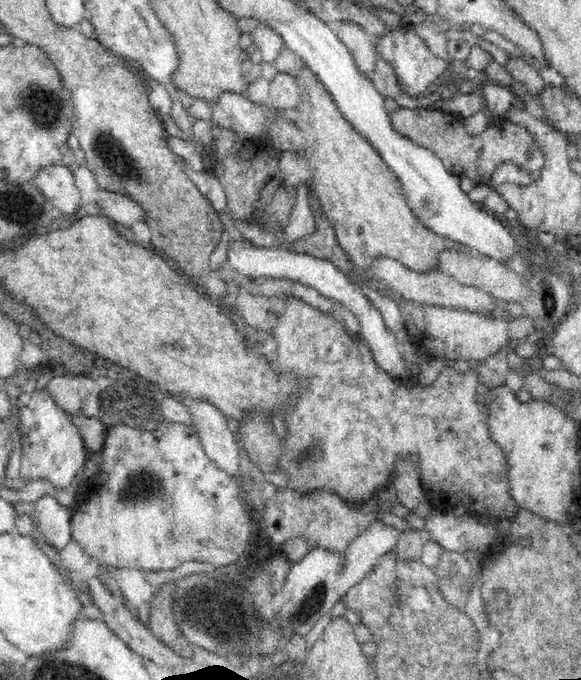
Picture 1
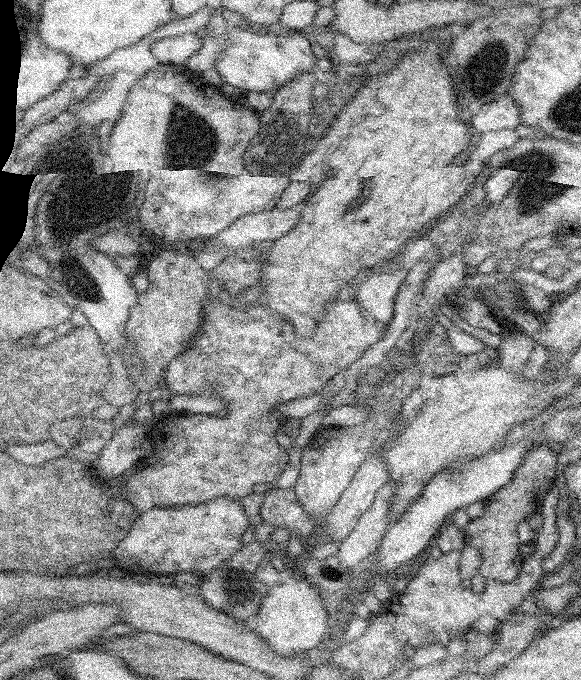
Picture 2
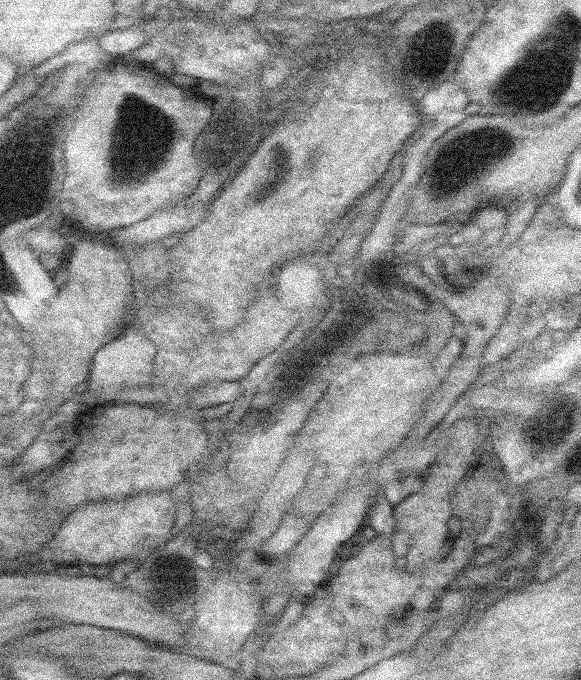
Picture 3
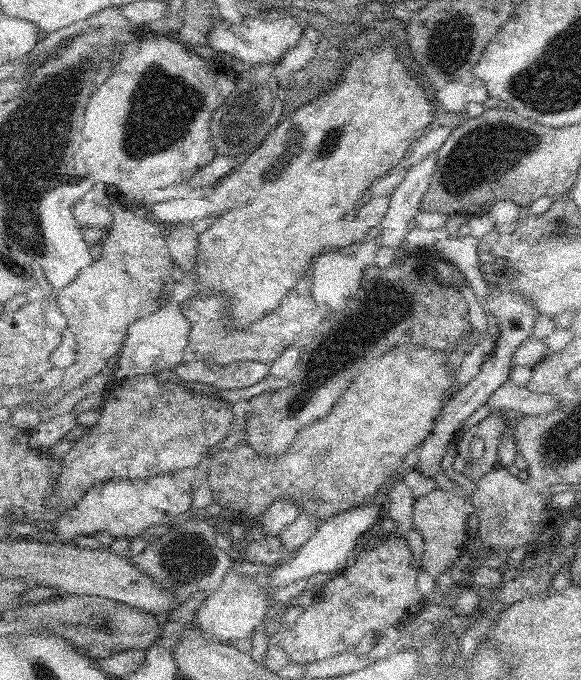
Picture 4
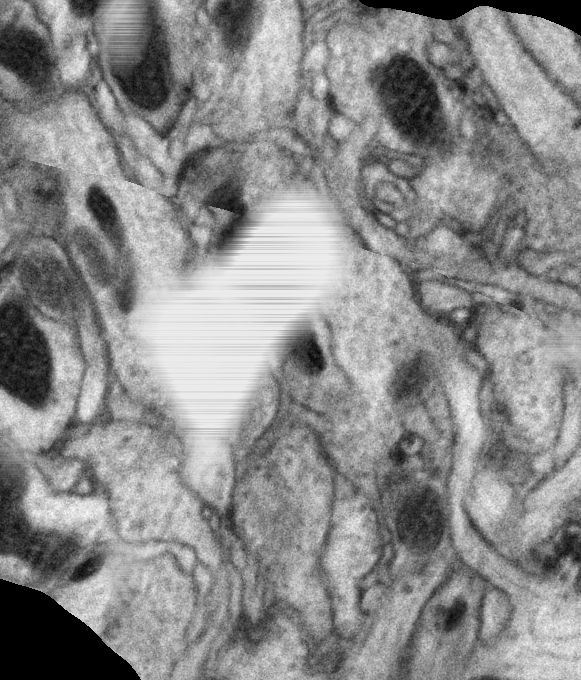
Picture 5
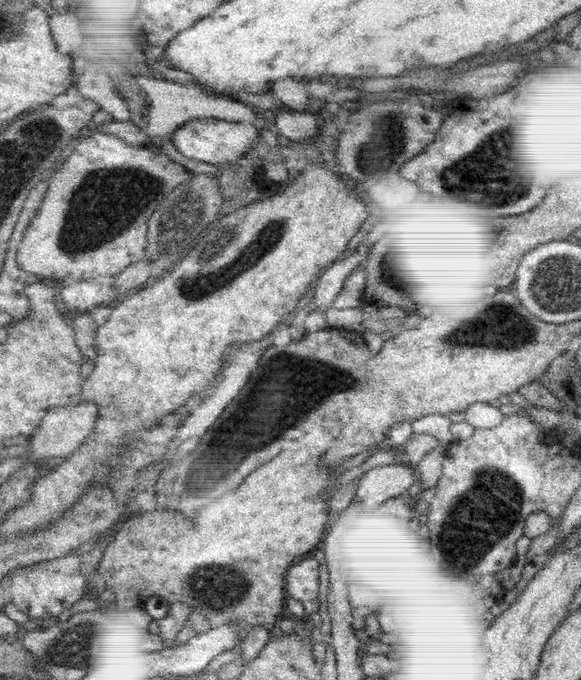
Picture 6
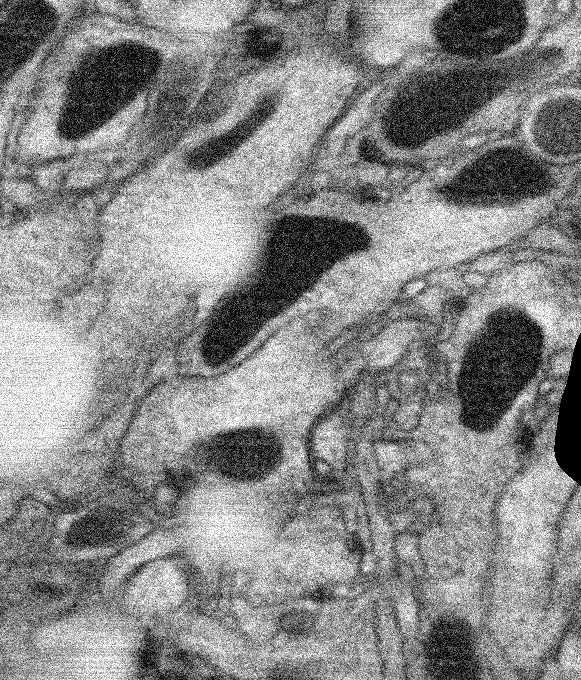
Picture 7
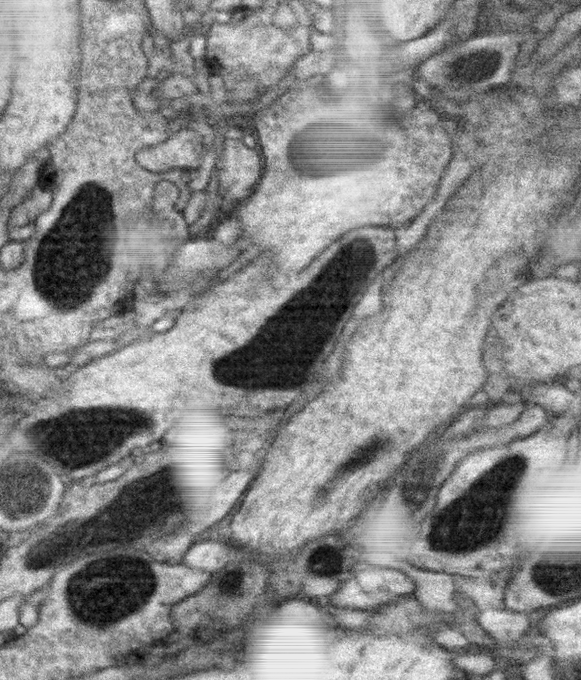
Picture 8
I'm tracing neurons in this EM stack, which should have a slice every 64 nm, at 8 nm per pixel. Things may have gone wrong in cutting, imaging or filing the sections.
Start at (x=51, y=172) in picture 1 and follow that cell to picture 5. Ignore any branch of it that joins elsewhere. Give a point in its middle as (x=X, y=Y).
(x=76, y=64)

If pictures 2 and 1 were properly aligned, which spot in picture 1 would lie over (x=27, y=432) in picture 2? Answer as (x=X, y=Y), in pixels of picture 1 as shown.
(x=465, y=634)

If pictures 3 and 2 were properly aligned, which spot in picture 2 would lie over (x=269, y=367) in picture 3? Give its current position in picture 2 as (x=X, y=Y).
(x=343, y=383)

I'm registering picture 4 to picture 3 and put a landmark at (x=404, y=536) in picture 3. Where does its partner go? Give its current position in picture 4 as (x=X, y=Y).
(x=423, y=531)

